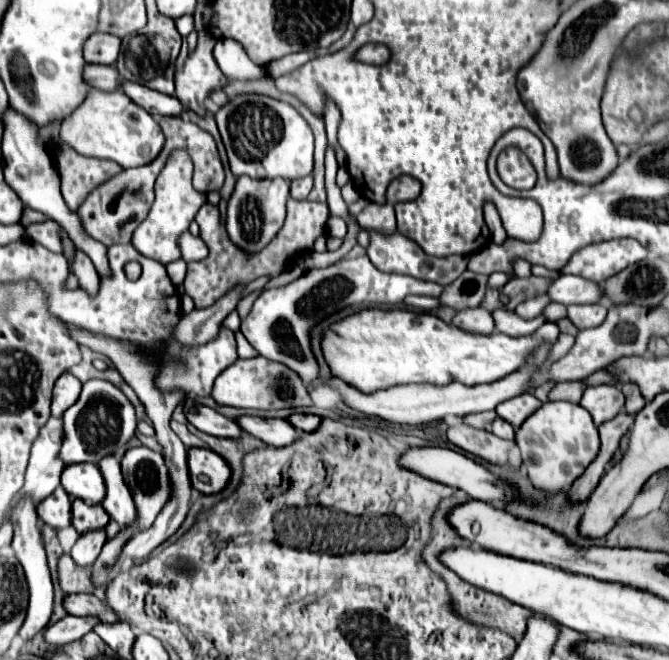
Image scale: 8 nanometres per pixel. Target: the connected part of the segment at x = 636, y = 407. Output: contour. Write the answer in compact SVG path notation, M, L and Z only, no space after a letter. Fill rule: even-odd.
M625 384L621 390L623 390L623 394L625 394L623 412L635 416L635 414L645 406L645 398L641 396L641 392L639 392L639 388L637 388L635 384Z

